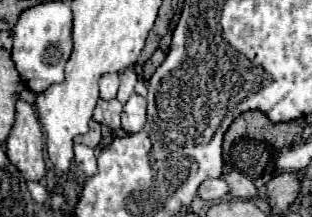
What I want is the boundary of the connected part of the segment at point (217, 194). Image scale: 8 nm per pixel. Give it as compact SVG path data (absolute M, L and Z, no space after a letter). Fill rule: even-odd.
M211 178L211 180L205 180L201 186L199 186L199 192L197 196L203 198L203 200L221 200L229 194L229 184L223 180L223 178Z

